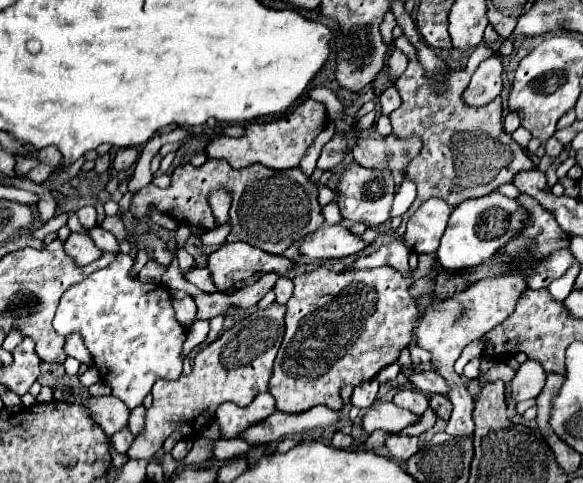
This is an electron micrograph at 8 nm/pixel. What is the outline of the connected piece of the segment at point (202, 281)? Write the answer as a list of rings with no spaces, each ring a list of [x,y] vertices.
[[[205,267],[203,269],[191,269],[189,273],[185,273],[185,279],[189,281],[189,283],[193,283],[193,285],[197,285],[201,291],[207,291],[207,293],[213,293],[215,291],[215,285],[211,285],[211,277],[209,277],[209,273],[205,271]]]

